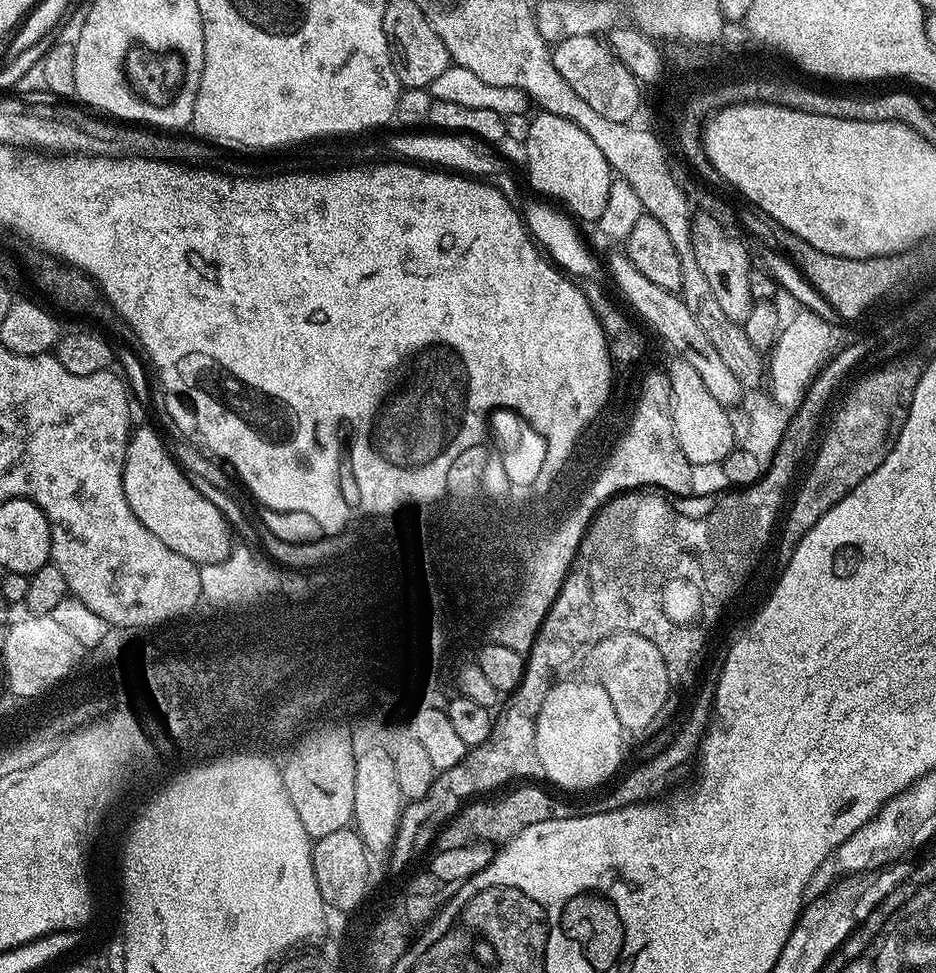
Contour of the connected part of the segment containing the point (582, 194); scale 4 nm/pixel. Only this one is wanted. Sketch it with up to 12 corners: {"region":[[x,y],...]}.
{"region":[[531,117],[534,191],[590,222],[614,173],[582,126]]}

